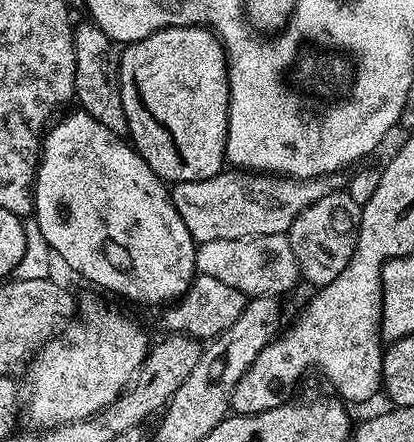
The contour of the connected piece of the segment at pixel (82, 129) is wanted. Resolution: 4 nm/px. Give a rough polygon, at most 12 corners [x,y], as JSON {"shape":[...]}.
{"shape":[[66,112],[38,234],[109,293],[164,306],[198,242],[124,136]]}

